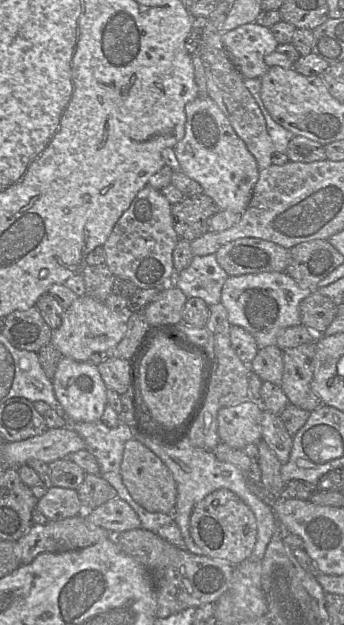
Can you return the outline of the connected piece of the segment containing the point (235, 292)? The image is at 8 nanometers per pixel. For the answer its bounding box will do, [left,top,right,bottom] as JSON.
[221,272,315,349]

